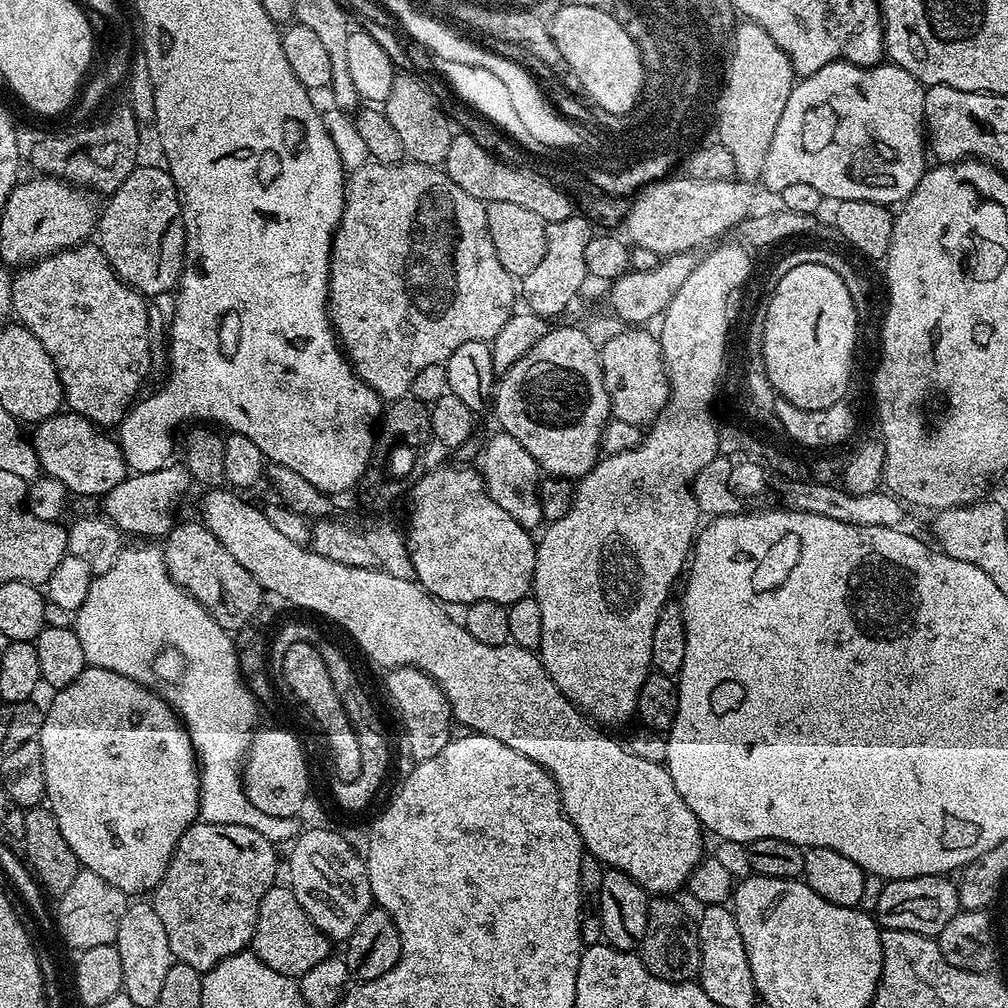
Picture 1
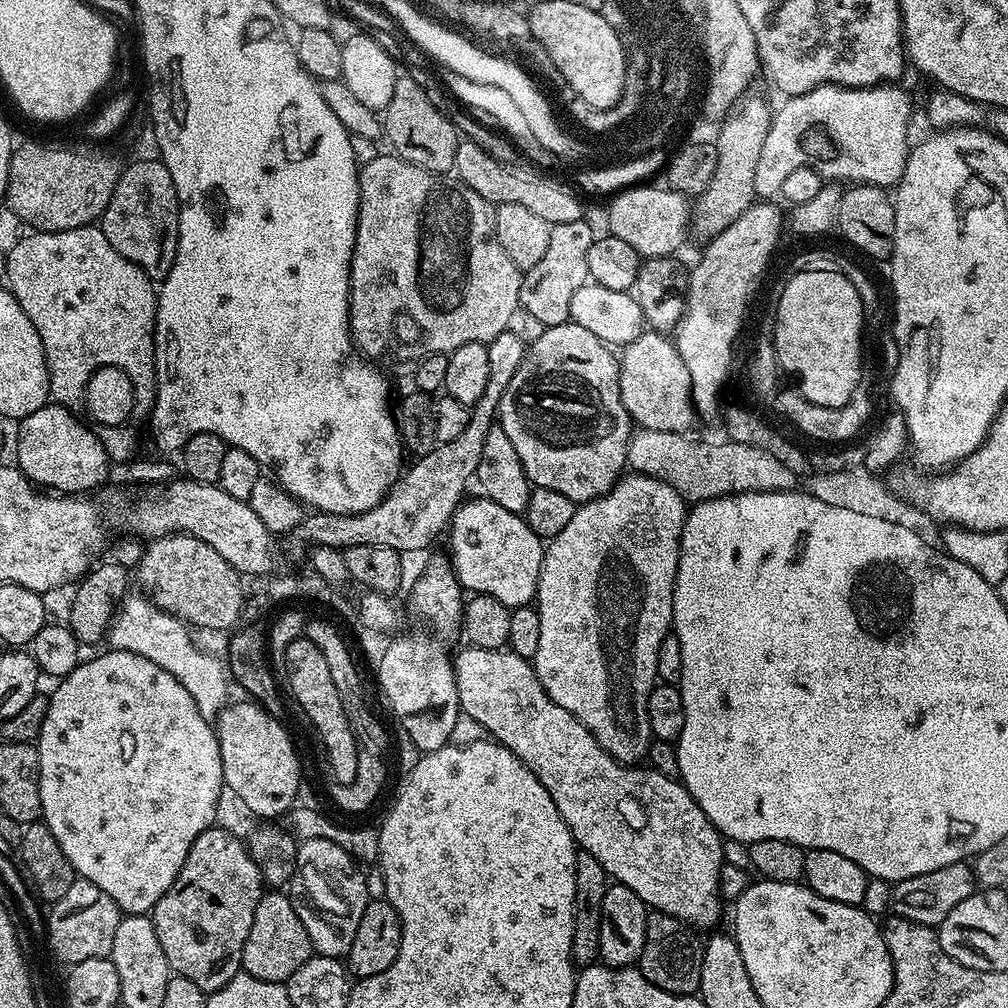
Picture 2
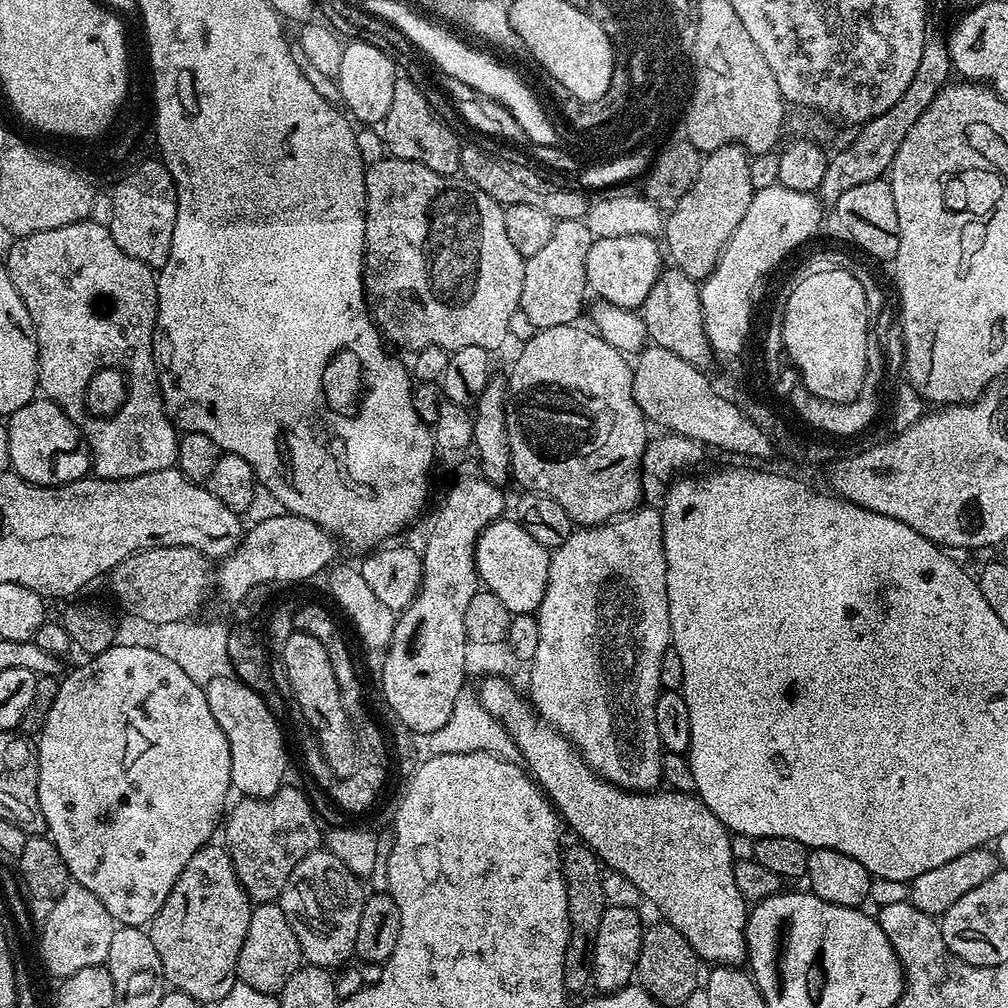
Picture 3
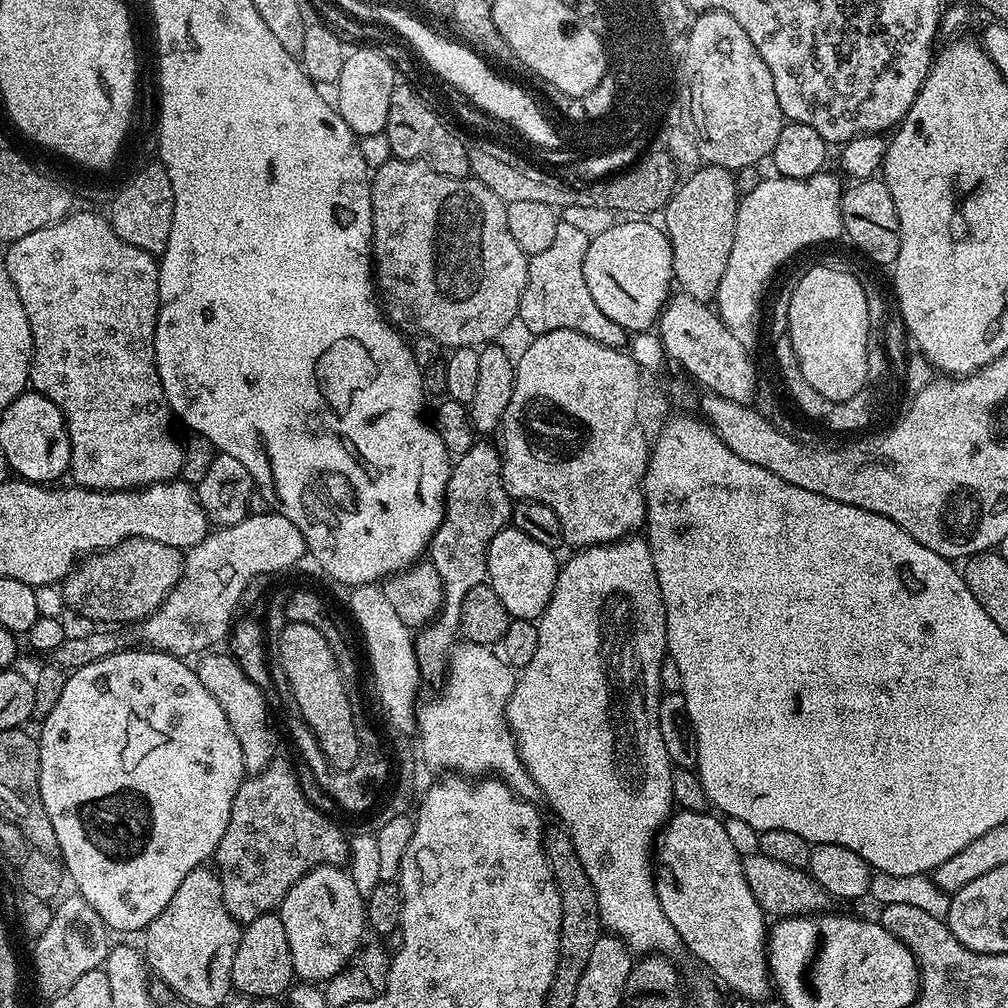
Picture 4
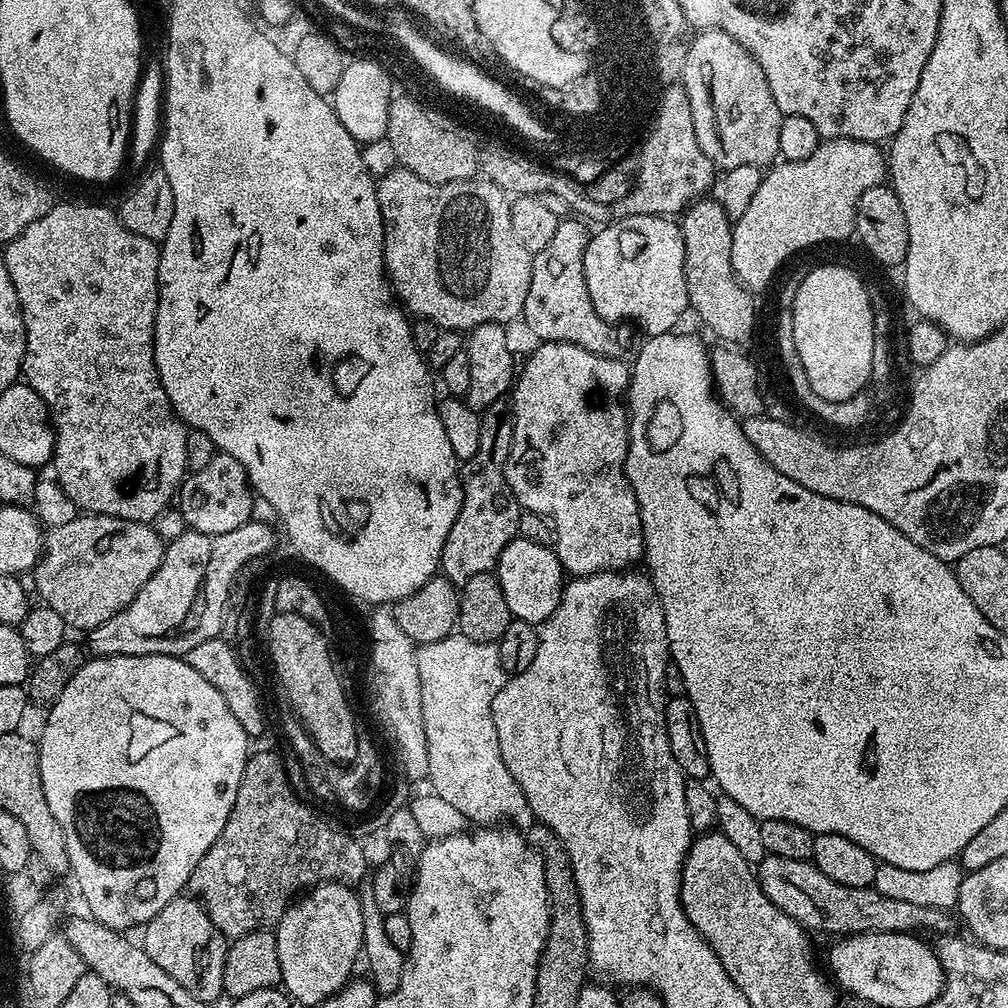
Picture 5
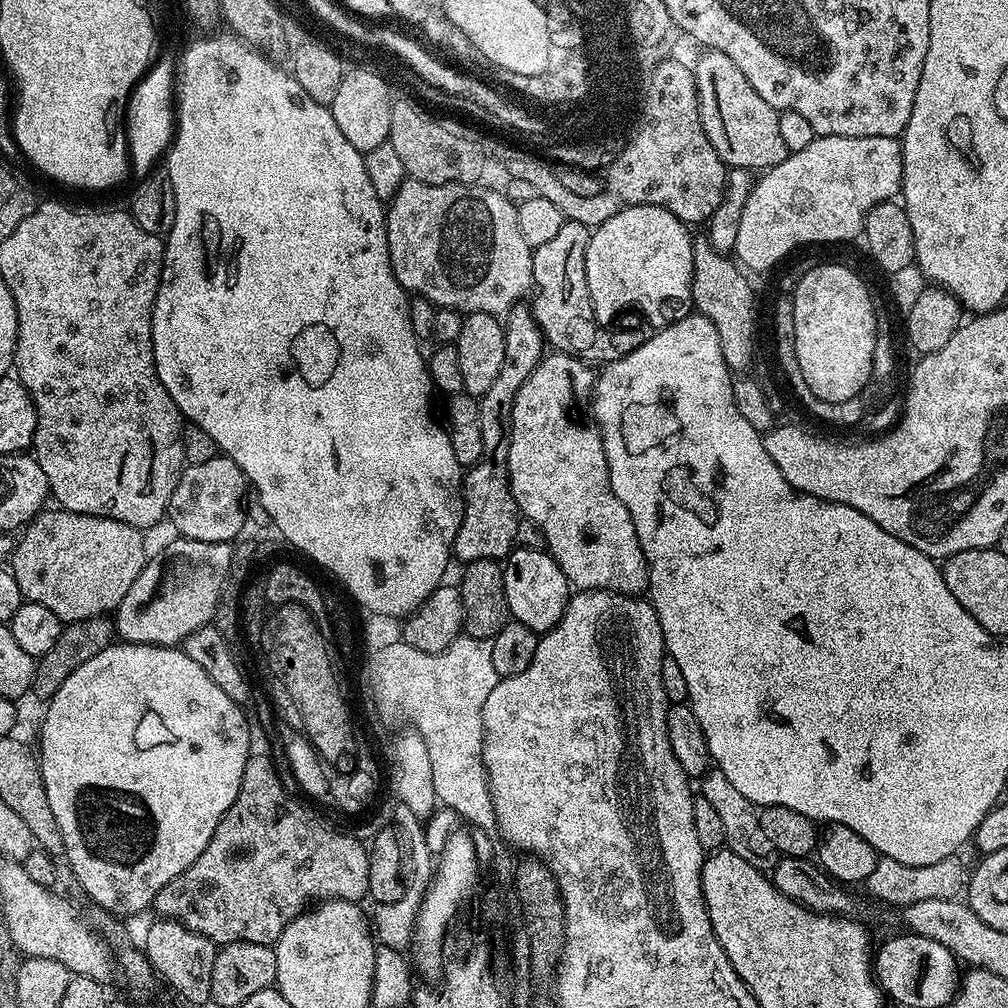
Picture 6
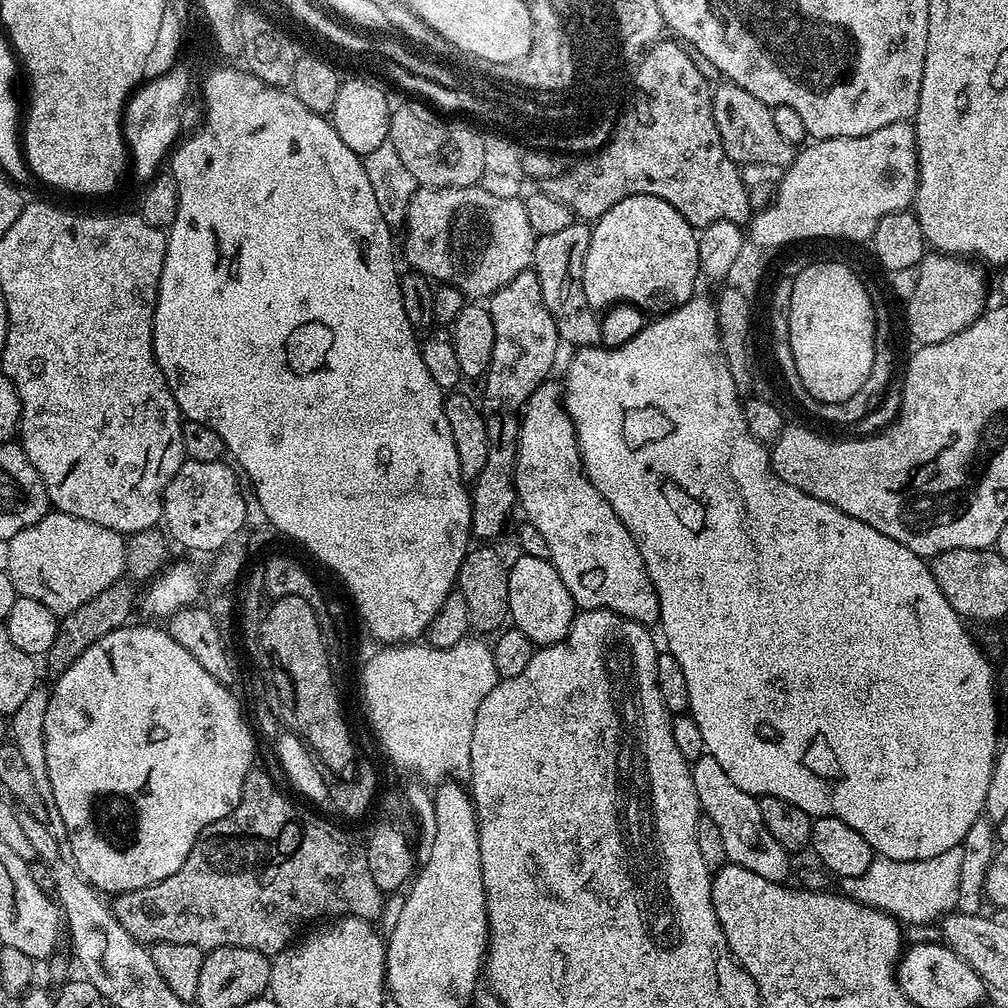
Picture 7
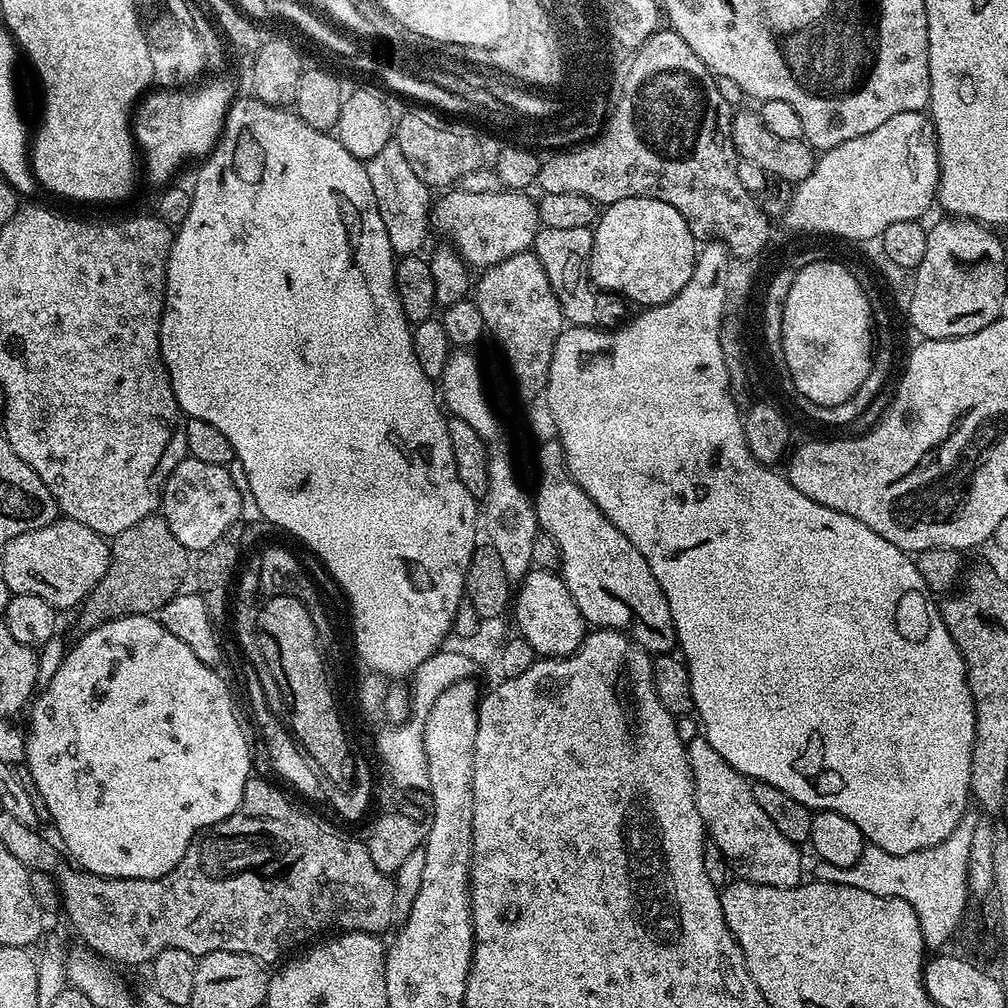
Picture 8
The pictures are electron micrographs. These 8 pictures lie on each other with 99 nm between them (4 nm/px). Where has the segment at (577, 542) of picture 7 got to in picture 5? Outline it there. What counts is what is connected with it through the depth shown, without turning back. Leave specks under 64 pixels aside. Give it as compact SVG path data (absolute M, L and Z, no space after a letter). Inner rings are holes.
M547 342L539 345L540 349L524 364L524 369L519 369L514 380L514 387L510 392L510 415L514 422L514 438L510 458L506 466L506 478L514 498L519 502L525 512L542 514L552 523L552 529L556 535L554 551L560 559L560 565L565 573L573 577L589 576L595 572L618 572L631 569L644 560L644 531L642 530L642 518L640 507L636 501L636 492L624 472L624 463L628 457L628 409L624 403L628 391L630 368L623 360L611 360L602 358L598 354L590 354L590 350L582 350L573 344L550 344Z

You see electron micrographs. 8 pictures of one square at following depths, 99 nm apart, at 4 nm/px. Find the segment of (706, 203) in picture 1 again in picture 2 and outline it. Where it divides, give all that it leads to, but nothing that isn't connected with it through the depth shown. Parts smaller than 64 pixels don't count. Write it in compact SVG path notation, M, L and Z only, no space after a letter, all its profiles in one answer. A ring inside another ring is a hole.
M646 186L626 187L617 191L611 197L612 205L608 208L608 228L611 235L622 238L622 242L627 242L634 246L634 250L640 253L641 257L650 256L671 256L677 250L676 247L684 240L684 231L687 233L690 228L690 200L689 197L680 192L673 192L667 186L661 188L642 188Z

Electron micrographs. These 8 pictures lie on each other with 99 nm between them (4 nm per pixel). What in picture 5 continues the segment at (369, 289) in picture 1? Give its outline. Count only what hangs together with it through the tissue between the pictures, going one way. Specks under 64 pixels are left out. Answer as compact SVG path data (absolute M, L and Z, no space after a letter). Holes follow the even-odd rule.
M398 166L394 170L390 170L390 174L379 177L376 193L384 223L384 271L388 274L393 293L399 297L403 307L413 317L432 320L441 330L451 330L464 334L486 322L507 325L508 320L514 319L515 316L517 319L523 313L526 294L530 290L533 253L528 252L526 246L522 246L522 242L518 242L518 238L514 234L510 222L510 200L503 190L483 178L473 178L453 184L431 184L422 178L418 178L418 174Z

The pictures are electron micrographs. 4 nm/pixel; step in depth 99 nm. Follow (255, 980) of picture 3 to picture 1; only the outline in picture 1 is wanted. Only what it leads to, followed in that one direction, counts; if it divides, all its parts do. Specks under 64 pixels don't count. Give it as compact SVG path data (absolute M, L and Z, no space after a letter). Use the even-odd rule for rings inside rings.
M272 887L262 898L250 948L259 960L270 966L270 970L278 970L278 974L283 976L299 978L327 959L334 944L318 930L318 926L314 926L314 922L310 922L291 887L280 887Z

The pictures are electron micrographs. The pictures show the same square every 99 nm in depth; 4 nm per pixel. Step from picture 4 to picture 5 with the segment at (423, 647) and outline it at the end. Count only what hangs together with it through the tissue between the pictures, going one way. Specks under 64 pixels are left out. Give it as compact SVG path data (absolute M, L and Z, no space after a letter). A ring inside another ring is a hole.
M504 400L494 402L483 409L480 425L482 435L478 441L478 454L463 461L460 485L464 491L462 510L446 534L446 546L442 546L440 572L451 583L463 586L474 574L492 572L500 560L502 550L511 540L517 539L521 507L514 498L506 478L506 466L514 438L514 422L506 411Z

